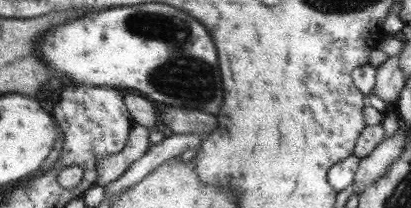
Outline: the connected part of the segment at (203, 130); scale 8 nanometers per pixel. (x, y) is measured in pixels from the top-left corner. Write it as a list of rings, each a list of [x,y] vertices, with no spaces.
[[[171,107],[167,112],[170,133],[184,135],[200,135],[202,141],[217,128],[217,116],[204,113],[201,109],[180,109]]]

